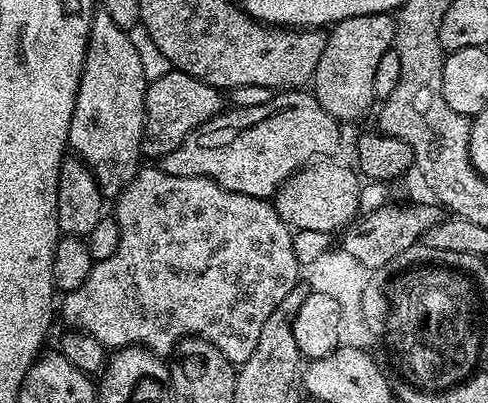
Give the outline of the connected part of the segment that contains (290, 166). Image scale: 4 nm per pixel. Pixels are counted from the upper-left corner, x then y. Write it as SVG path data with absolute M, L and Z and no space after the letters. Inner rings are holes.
M283 90L261 106L232 107L197 126L197 130L190 132L173 154L163 156L161 167L171 176L204 176L230 192L271 198L300 168L308 167L316 158L330 157L327 155L339 144L339 128L340 121L333 119L310 91Z

